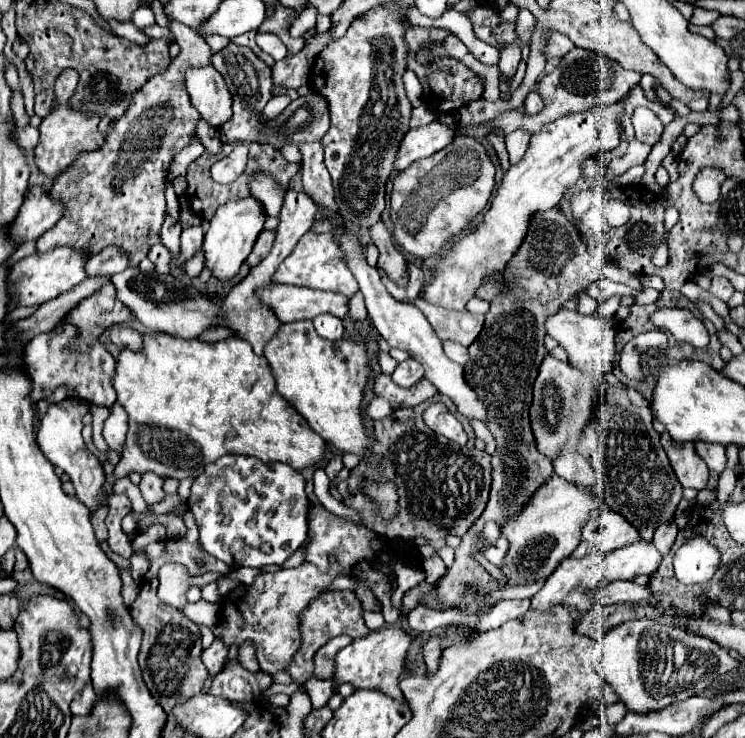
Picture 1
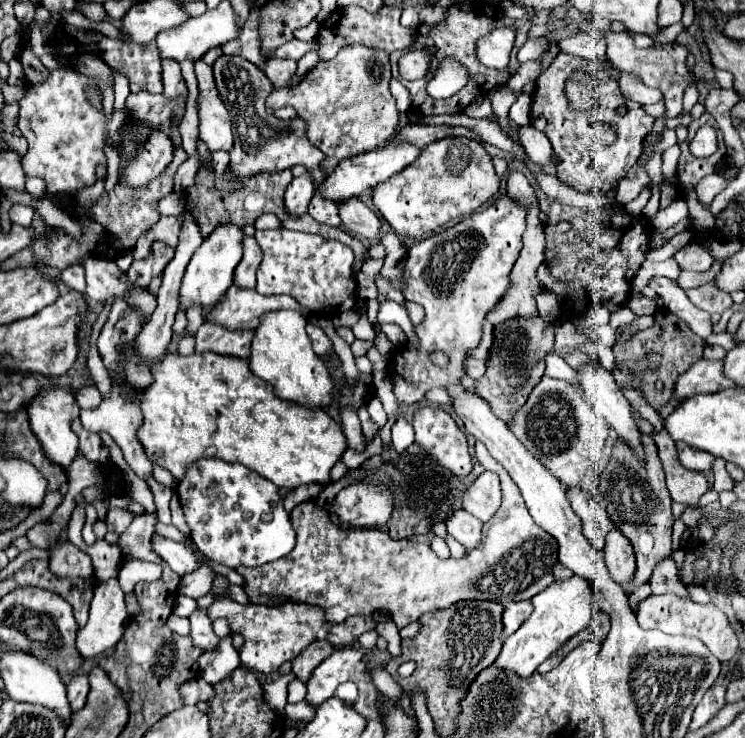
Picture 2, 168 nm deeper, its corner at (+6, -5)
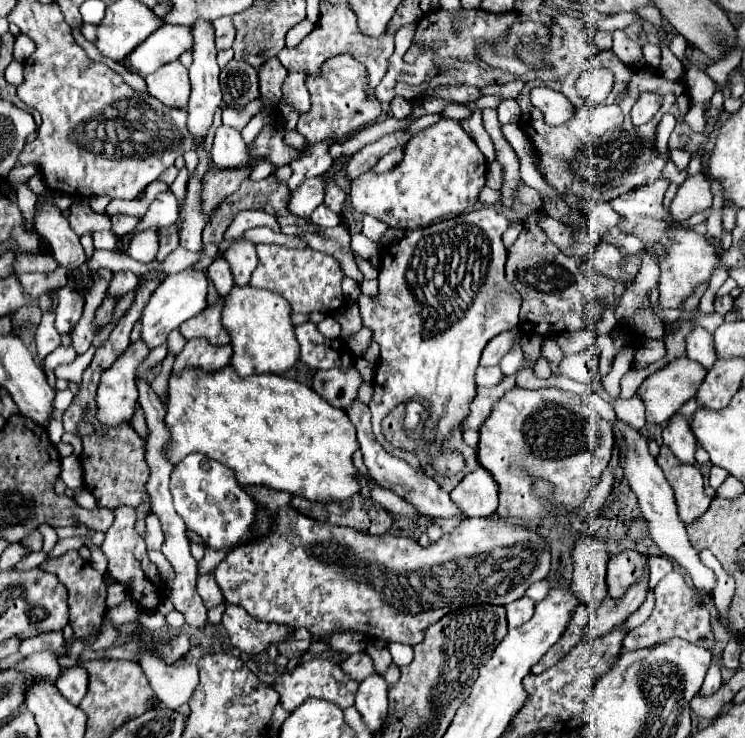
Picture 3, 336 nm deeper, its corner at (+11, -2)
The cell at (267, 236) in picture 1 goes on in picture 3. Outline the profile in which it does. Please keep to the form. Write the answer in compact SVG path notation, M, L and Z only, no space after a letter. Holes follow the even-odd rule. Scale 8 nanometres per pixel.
M248 239L234 241L224 251L224 259L230 263L230 269L234 275L234 285L248 285L250 275L258 265L258 255L256 255L254 243Z

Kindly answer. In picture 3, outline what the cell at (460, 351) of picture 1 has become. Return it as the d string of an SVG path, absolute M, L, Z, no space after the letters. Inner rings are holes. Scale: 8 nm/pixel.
M478 367L476 369L476 383L478 387L494 387L498 385L502 379L502 371L500 367Z

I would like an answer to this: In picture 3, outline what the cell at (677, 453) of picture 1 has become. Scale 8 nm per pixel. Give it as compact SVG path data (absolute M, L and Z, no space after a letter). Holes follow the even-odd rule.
M666 445L660 447L656 461L662 467L670 487L674 489L680 519L684 523L696 521L696 517L700 517L700 513L704 513L712 503L712 497L704 495L704 481L700 469L696 465L684 465L676 461L674 453Z

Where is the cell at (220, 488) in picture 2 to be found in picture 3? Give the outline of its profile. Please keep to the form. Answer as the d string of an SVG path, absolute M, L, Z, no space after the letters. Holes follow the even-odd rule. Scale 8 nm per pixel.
M190 453L174 467L170 477L170 491L174 497L176 513L184 519L186 527L204 541L206 547L214 551L234 549L252 539L258 539L252 535L258 505L254 497L248 495L238 483L236 473L230 467L208 459L202 453Z

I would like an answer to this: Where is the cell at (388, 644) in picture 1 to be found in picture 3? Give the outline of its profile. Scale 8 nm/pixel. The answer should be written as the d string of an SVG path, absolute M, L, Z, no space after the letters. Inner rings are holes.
M314 657L310 661L304 661L292 671L292 675L284 673L274 681L274 689L280 693L280 701L282 701L284 709L288 709L288 711L294 711L310 697L326 699L326 701L332 701L332 703L340 705L342 709L346 709L346 707L354 705L358 685L360 685L358 681L354 681L348 673L344 673L340 663L336 663L332 659L322 659L322 657Z

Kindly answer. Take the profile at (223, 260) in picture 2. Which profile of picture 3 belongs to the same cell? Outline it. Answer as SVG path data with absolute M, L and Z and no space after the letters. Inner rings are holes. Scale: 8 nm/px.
M190 265L188 269L166 275L166 279L160 283L160 287L152 293L140 321L142 321L142 339L148 343L150 349L162 345L172 329L178 329L186 319L202 313L208 305L208 269L196 269Z

